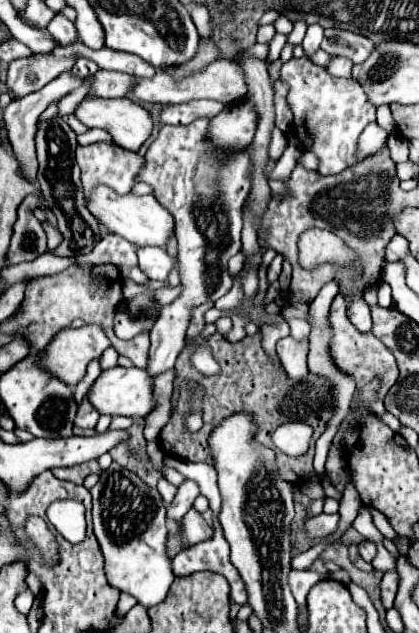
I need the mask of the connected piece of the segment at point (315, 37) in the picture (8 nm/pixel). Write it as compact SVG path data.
M308 26L308 32L306 32L306 38L302 42L302 48L306 52L306 56L312 56L316 50L320 50L320 42L324 38L322 34L324 30L320 26Z

